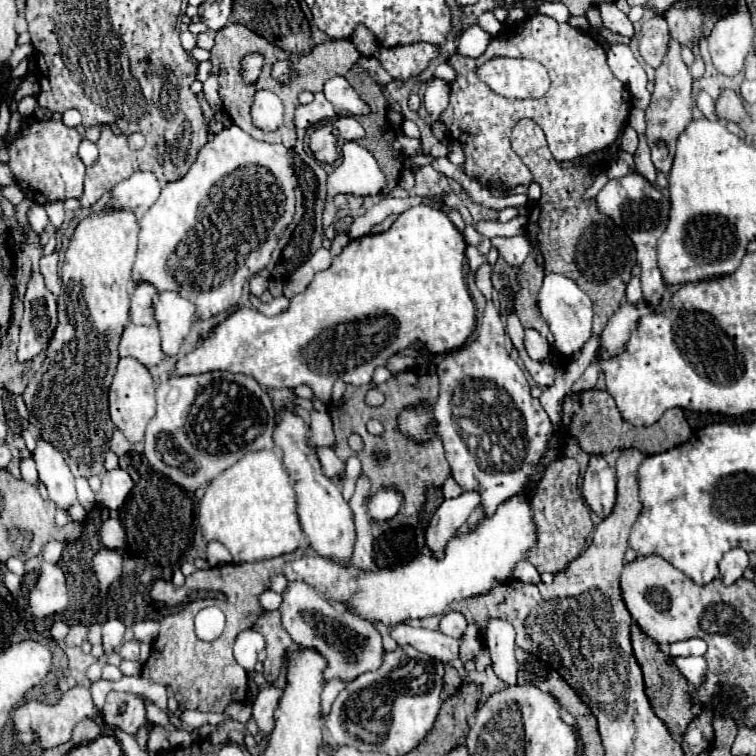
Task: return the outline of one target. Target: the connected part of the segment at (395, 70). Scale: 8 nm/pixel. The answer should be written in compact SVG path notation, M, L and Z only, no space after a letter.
M411 43L393 49L381 47L375 53L375 57L381 61L381 65L389 71L393 79L409 79L413 75L419 75L435 55L437 47L431 43Z

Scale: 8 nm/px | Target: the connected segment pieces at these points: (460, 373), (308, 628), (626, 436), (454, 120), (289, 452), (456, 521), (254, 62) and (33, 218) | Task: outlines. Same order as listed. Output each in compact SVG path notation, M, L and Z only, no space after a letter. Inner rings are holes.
M485 261L475 271L475 283L483 291L483 295L489 299L485 315L483 315L483 325L471 343L451 351L437 365L439 399L437 399L437 405L433 407L433 413L429 413L429 407L423 405L423 409L405 409L399 415L399 429L417 441L431 437L429 419L431 419L431 415L437 419L437 431L443 439L445 455L451 465L451 477L459 483L459 487L463 491L479 491L481 507L483 507L485 515L493 515L497 511L497 507L501 503L505 503L509 497L523 495L531 487L535 487L539 483L539 479L543 477L543 469L557 459L555 451L549 447L549 441L553 437L553 427L551 427L549 415L543 411L539 399L531 397L525 373L509 357L509 353L505 349L505 327L501 323L497 307L491 303L491 289L493 289L491 277L493 277L493 267L489 261Z
M303 581L287 583L287 589L281 593L281 597L283 603L279 607L279 613L283 619L283 627L299 647L313 647L329 661L323 673L325 679L341 677L353 681L357 675L373 671L381 665L381 635L369 621L347 609L333 607L327 599L323 599L313 587Z
M591 389L585 393L585 403L575 413L567 429L569 429L569 435L577 439L579 447L589 455L605 455L625 447L637 447L641 451L647 451L649 455L663 453L663 451L669 451L671 447L685 443L691 437L691 427L683 415L683 409L677 409L677 407L669 409L653 427L635 427L621 419L613 403L613 397L607 391L599 391L599 389Z
M531 15L525 21L511 25L497 33L493 41L489 43L487 51L479 59L469 59L461 55L453 55L449 63L457 71L457 79L451 83L451 99L449 107L441 113L441 121L449 125L449 133L455 141L459 141L465 149L465 173L469 177L485 181L501 181L505 185L531 185L531 173L527 173L527 165L513 153L509 137L511 127L521 119L533 119L547 137L549 149L557 161L573 161L583 155L589 155L593 151L605 149L611 145L619 131L625 127L629 109L631 109L631 95L627 87L611 73L603 47L591 39L589 35L579 33L577 29L569 27L567 23L557 23L551 17L545 15ZM495 55L503 57L517 57L517 59L537 59L545 65L545 69L551 75L551 89L541 99L505 99L501 95L495 95L477 75L477 69L487 63L487 59L493 59Z
M287 407L281 409L279 421L273 435L275 445L283 455L283 469L293 481L293 489L297 495L297 515L305 537L311 543L311 549L325 559L333 559L339 563L349 563L355 547L355 523L353 511L341 495L337 483L323 475L321 463L317 459L317 449L309 445L309 427L301 417L291 413Z
M461 493L457 499L445 499L433 513L425 531L425 545L437 559L443 559L443 547L457 535L469 513L479 505L477 493Z
M249 55L249 57L245 57L243 63L241 63L241 67L245 69L243 79L245 79L247 83L249 83L249 81L255 81L255 79L259 77L261 65L263 65L263 57L261 57L261 55Z
M38 203L33 204L33 207L29 209L29 213L27 213L27 219L29 219L29 225L31 225L31 229L35 231L35 233L43 233L43 229L45 229L45 225L49 223L49 219L47 219L47 213L45 213L45 209L41 207Z

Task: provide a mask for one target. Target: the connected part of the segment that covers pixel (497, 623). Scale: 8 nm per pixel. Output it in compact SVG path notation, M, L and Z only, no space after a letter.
M489 619L485 631L485 647L491 651L491 661L497 677L507 685L517 681L515 659L515 629L505 619Z

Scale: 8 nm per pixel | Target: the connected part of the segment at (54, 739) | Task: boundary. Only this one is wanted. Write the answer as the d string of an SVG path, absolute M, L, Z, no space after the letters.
M81 685L69 689L57 705L43 705L39 701L29 701L29 703L17 707L13 713L17 741L19 743L33 743L35 739L39 739L43 749L59 747L71 739L71 731L73 731L75 723L79 719L87 717L89 707L91 707L91 691L87 687L81 687Z

